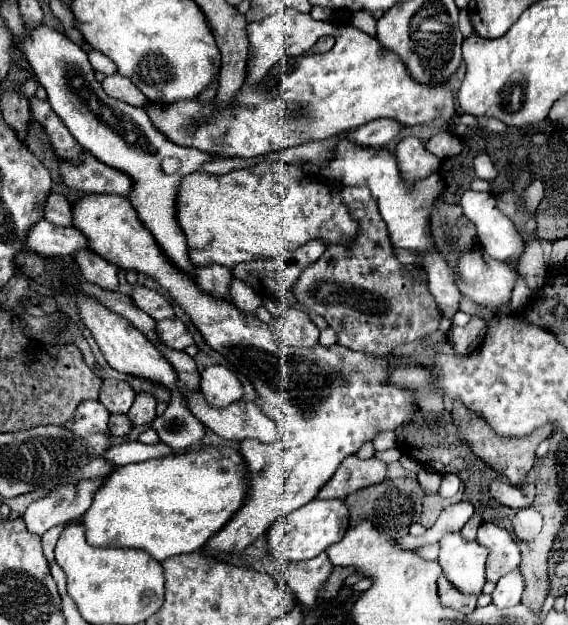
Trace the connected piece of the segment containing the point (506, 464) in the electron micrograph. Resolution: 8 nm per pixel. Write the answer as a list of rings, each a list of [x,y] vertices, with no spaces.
[[[460,399],[454,401],[454,409],[452,409],[452,415],[454,415],[454,423],[458,425],[458,431],[460,435],[468,441],[470,449],[474,449],[474,453],[486,461],[492,469],[496,469],[498,473],[506,475],[510,479],[510,483],[518,485],[526,475],[528,471],[532,469],[534,465],[534,449],[538,447],[540,441],[544,441],[546,437],[550,437],[552,433],[552,425],[546,425],[546,427],[540,427],[536,429],[532,435],[528,437],[504,437],[504,435],[498,435],[482,417],[478,417],[478,413],[470,411]]]

